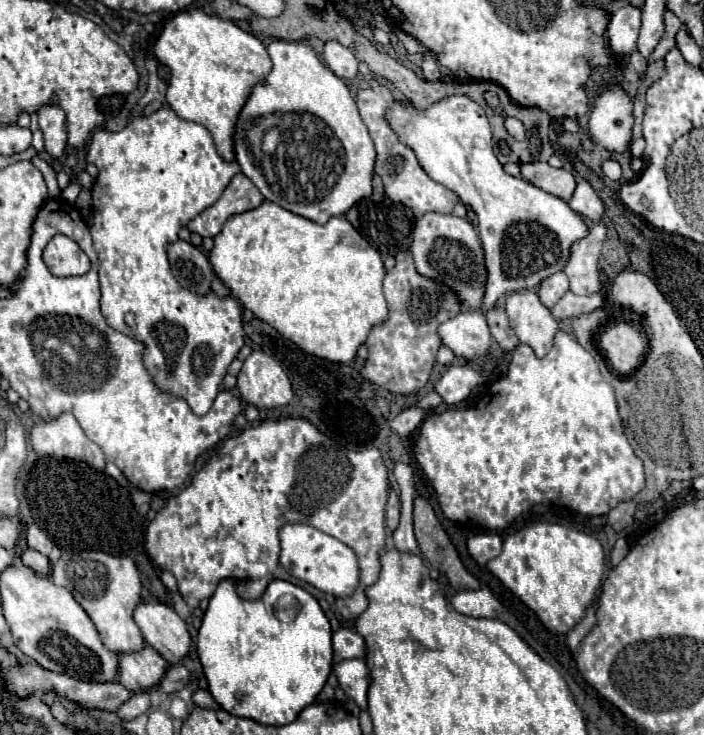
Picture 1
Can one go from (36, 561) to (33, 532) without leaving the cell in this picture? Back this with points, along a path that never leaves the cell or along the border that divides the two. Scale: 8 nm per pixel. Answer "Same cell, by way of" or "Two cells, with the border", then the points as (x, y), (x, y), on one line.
Two cells, with the border (28, 548), (33, 549), (34, 551), (39, 551), (40, 553), (43, 553), (45, 556), (48, 556)

